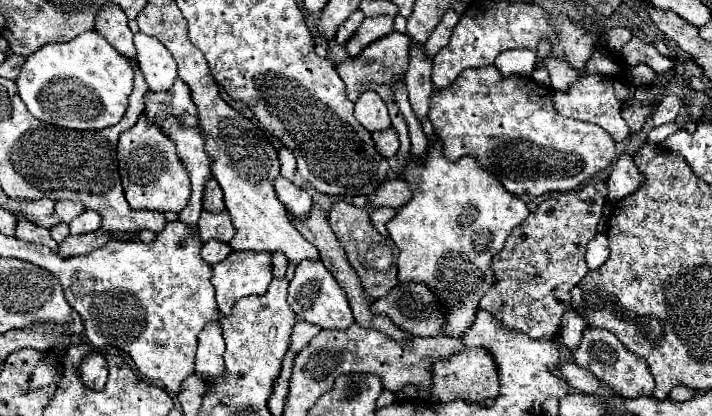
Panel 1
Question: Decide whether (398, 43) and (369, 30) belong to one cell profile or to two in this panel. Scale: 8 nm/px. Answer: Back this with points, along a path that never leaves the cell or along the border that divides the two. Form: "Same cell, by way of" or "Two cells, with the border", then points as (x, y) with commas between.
Two cells, with the border (346, 56), (359, 56), (366, 46), (394, 31)

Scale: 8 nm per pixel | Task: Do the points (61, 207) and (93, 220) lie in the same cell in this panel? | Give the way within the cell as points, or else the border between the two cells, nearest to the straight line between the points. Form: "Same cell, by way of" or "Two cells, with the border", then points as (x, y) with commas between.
Two cells, with the border (68, 225), (70, 224), (70, 222), (72, 222), (72, 220), (75, 220), (80, 214), (82, 214), (82, 212), (84, 212), (85, 209)

